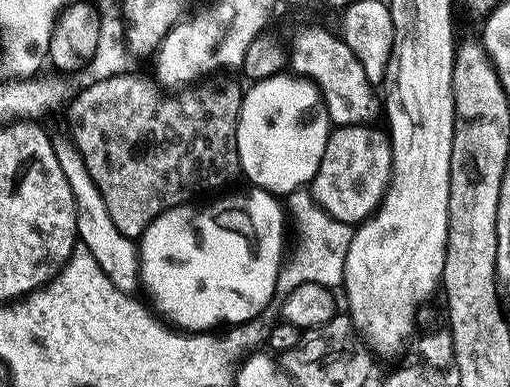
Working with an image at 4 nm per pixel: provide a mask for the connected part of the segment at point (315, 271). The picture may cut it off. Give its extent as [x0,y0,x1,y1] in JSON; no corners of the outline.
[275,191,353,298]

